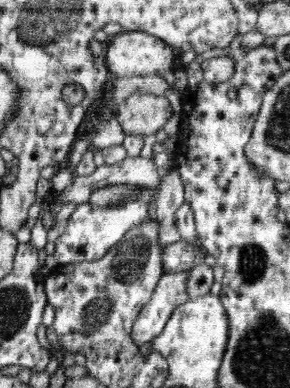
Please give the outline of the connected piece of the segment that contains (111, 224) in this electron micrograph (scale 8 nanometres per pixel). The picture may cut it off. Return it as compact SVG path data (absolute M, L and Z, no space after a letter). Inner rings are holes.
M140 187L137 199L128 199L117 205L94 207L90 203L79 204L70 215L66 228L55 240L55 258L60 266L82 261L100 260L119 240L134 226L149 220L148 202L156 199L156 192L150 192L148 187Z

